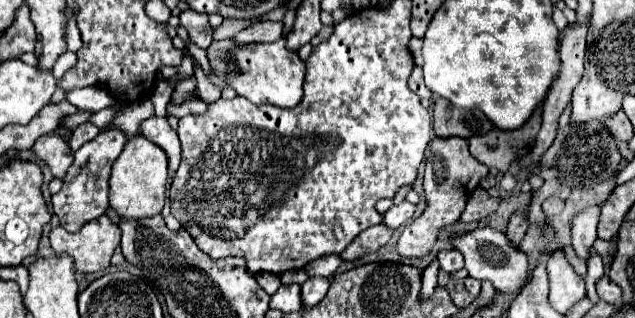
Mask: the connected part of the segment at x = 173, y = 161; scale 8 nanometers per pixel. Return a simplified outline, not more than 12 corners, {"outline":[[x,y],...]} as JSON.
{"outline":[[166,118],[144,120],[142,134],[168,156],[170,176],[180,164],[178,134]]}

